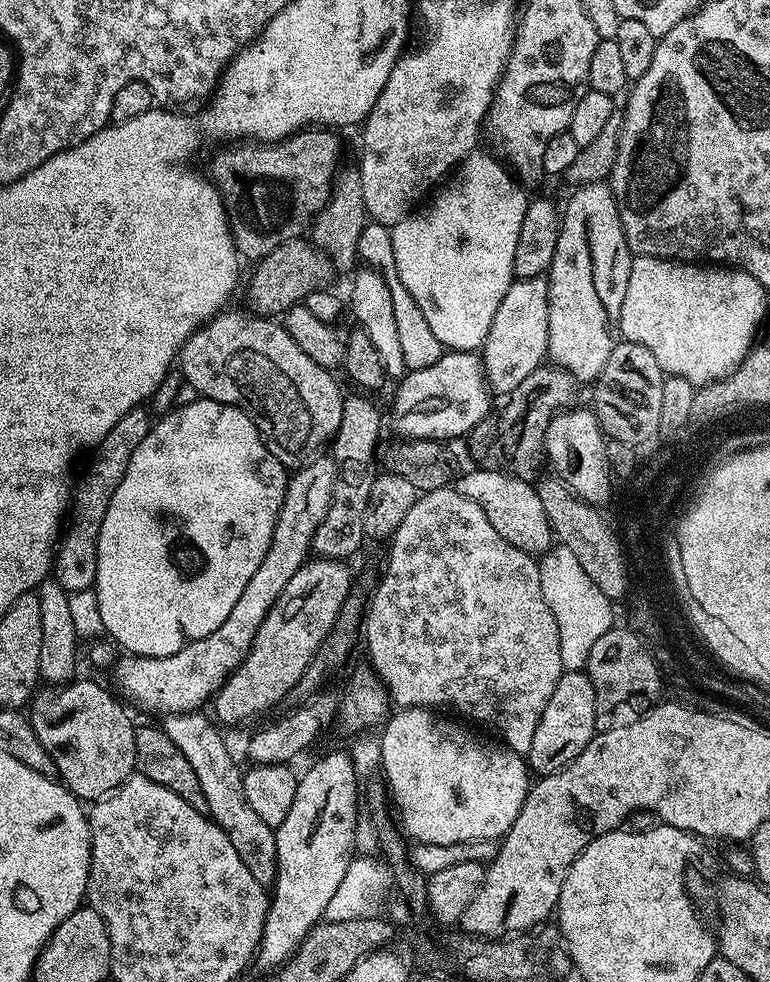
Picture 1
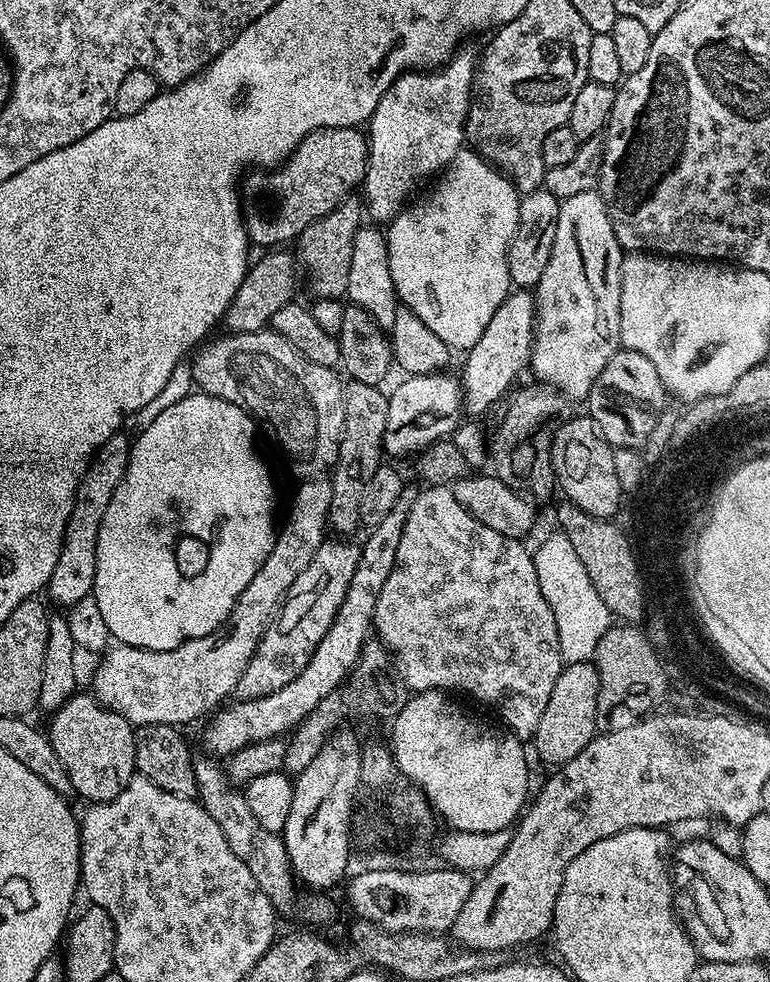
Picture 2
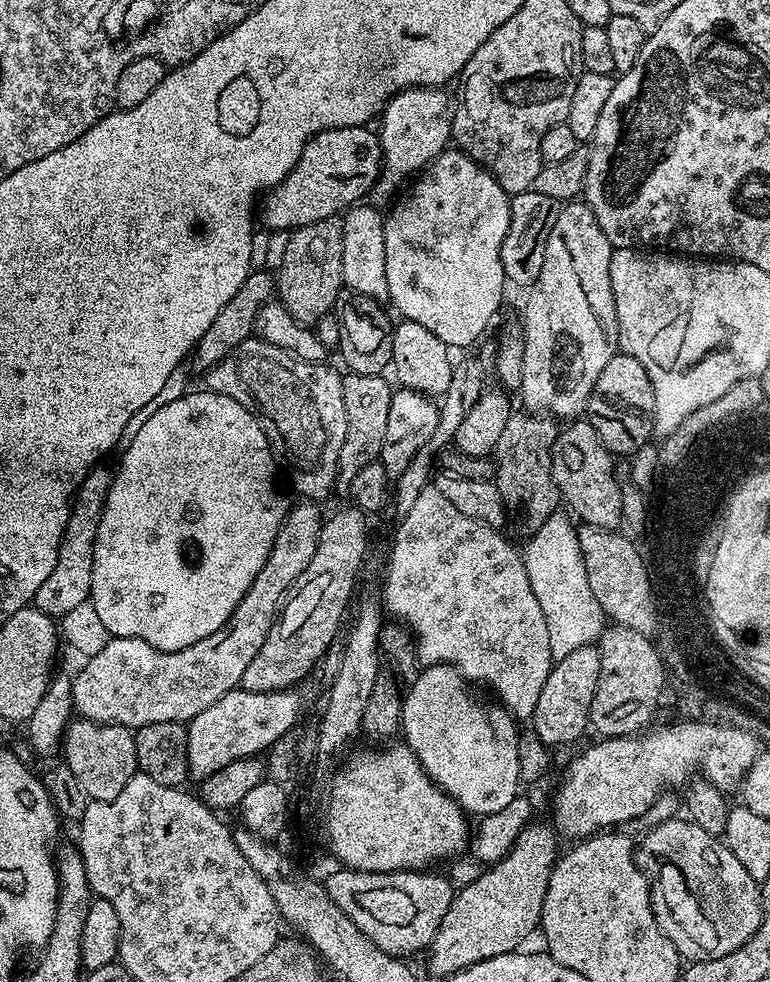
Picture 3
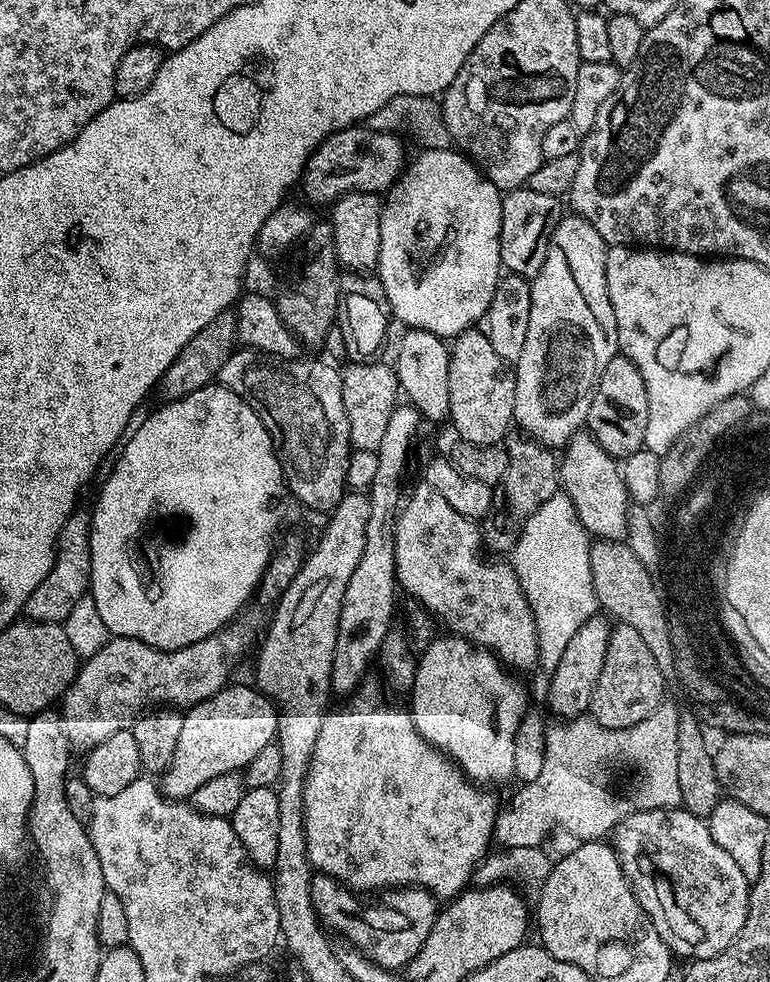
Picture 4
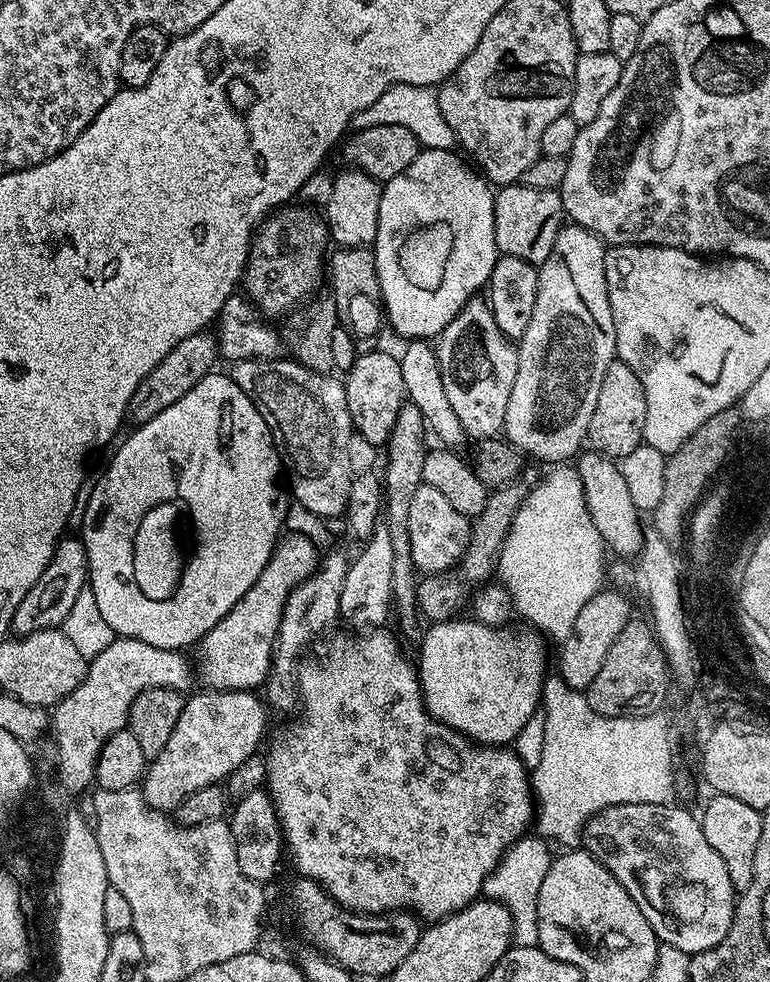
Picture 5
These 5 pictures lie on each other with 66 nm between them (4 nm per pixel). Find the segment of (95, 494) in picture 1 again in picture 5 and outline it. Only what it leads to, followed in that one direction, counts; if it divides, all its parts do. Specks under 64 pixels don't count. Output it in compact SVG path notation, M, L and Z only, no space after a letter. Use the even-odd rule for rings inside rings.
M64 538L57 543L54 554L50 558L50 566L42 570L42 578L30 586L26 598L18 602L18 610L14 610L11 631L16 636L29 636L47 628L60 628L66 614L70 614L78 594L88 584L88 559L84 542L79 538Z

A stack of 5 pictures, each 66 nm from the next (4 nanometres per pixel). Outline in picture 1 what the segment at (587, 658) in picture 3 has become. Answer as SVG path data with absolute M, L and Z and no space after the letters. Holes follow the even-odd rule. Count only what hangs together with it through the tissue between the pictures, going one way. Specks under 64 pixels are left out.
M565 670L558 678L558 686L554 686L554 694L550 694L550 702L546 702L546 710L542 710L542 718L534 730L534 742L530 742L530 750L526 753L526 763L537 777L554 774L559 768L564 768L574 758L578 758L578 754L586 750L586 746L596 737L596 733L596 699L588 673L584 670Z

